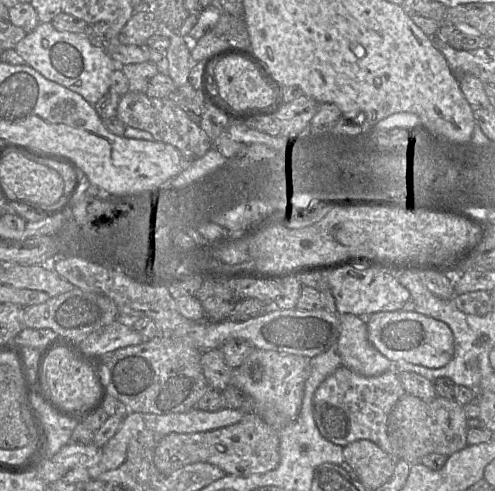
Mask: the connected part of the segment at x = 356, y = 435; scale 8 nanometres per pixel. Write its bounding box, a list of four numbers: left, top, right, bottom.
[312,365,405,459]

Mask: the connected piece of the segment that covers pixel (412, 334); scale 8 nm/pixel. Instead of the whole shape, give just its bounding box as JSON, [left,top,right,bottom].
[366,312,454,369]

